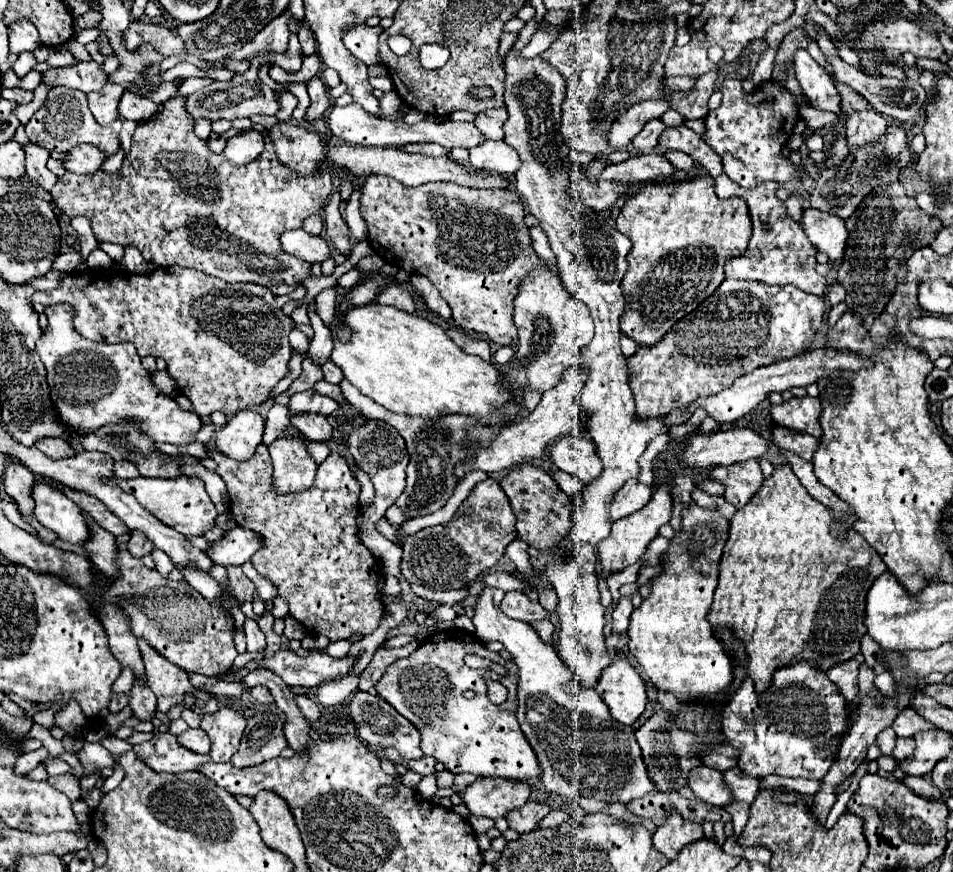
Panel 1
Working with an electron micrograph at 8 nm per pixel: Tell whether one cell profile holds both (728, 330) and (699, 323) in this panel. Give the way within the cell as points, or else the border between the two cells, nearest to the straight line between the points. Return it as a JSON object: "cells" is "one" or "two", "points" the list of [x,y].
{"cells":"one","points":[[715,327]]}

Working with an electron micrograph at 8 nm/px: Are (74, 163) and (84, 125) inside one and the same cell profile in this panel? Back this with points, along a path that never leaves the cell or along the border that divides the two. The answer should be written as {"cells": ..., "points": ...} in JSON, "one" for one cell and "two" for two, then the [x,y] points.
{"cells":"two","points":[[68,152],[72,150],[72,148],[75,148],[80,144],[88,143],[99,146],[100,150],[103,150],[109,156]]}

